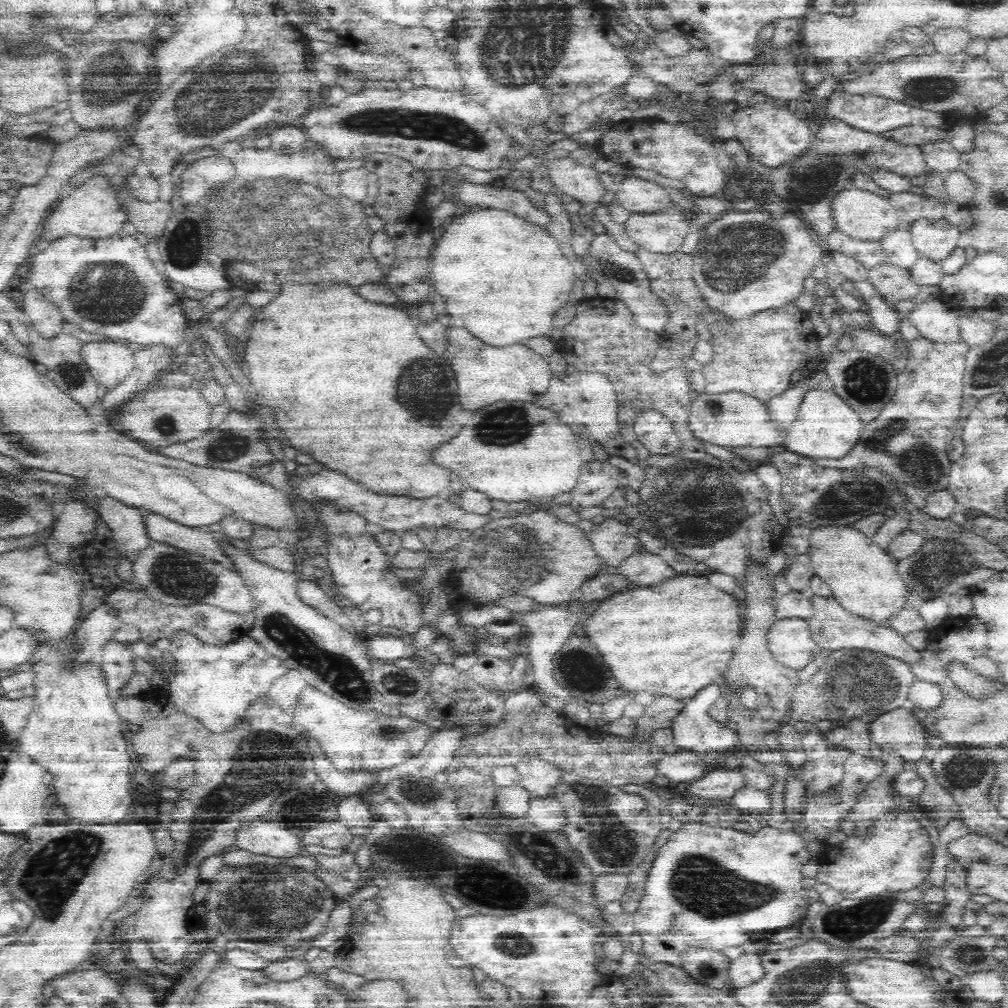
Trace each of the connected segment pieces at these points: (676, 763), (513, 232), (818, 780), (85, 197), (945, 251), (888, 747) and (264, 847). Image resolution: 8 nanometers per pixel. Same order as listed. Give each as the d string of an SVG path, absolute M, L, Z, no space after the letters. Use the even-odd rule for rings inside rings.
M679 751L665 753L656 762L656 773L670 782L680 783L695 781L708 770L698 753Z
M475 208L454 216L444 226L442 237L436 240L430 259L428 276L432 291L446 302L452 327L468 329L482 342L488 342L488 346L503 347L512 342L524 344L528 338L550 336L554 314L568 302L575 275L568 257L546 229L526 222L508 210Z
M829 748L826 756L822 760L810 760L804 764L804 772L799 772L799 776L804 776L805 787L812 787L812 791L818 796L822 791L833 787L843 777L843 765L850 756L850 751L842 748Z
M96 176L84 182L82 186L66 191L64 195L61 195L45 218L38 239L50 244L50 242L66 236L108 238L122 230L126 222L126 213L121 209L117 201L115 190L109 186L105 176Z
M920 217L908 227L917 253L939 263L957 247L960 230L945 218L933 221Z
M903 706L876 715L867 727L870 740L882 749L884 755L896 753L908 763L916 763L928 748L925 730L914 717L911 707Z
M260 821L256 826L242 826L236 834L234 846L250 854L264 854L274 858L294 858L300 856L302 844L297 834L288 828L280 828L274 822Z

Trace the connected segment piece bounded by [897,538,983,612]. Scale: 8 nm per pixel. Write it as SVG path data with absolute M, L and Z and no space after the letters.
M934 538L932 541L925 540L925 545L920 551L897 561L898 574L904 581L905 590L907 590L906 607L920 612L919 609L916 609L916 602L924 604L928 600L934 600L943 595L949 597L951 594L956 594L958 590L966 588L964 578L978 566L983 567L970 555L969 549L963 546L960 540L940 538Z

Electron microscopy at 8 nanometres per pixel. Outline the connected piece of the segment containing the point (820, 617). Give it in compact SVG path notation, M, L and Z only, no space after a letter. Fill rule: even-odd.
M810 594L810 602L814 608L813 618L810 618L807 622L810 626L812 639L821 649L826 648L830 652L842 649L876 651L907 662L909 665L919 659L919 651L911 647L904 640L904 636L896 632L892 627L879 625L872 620L867 620L847 612L832 596L824 598Z

